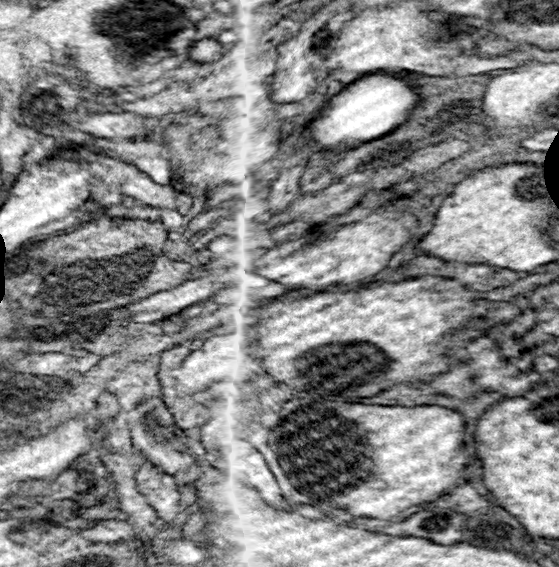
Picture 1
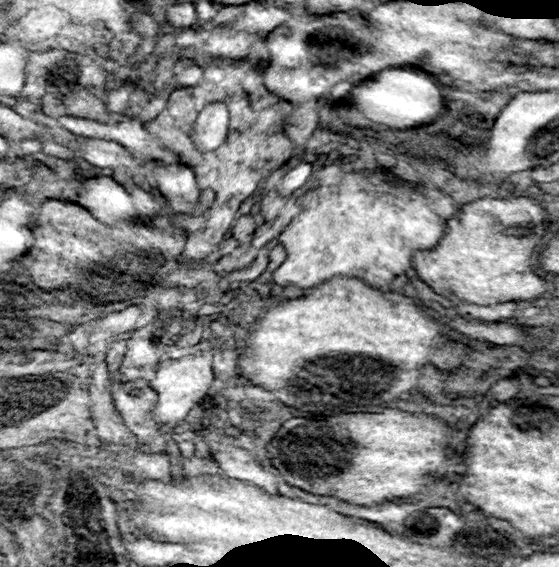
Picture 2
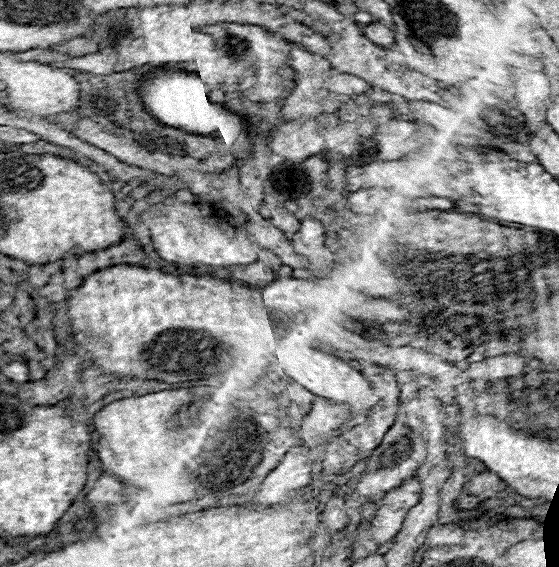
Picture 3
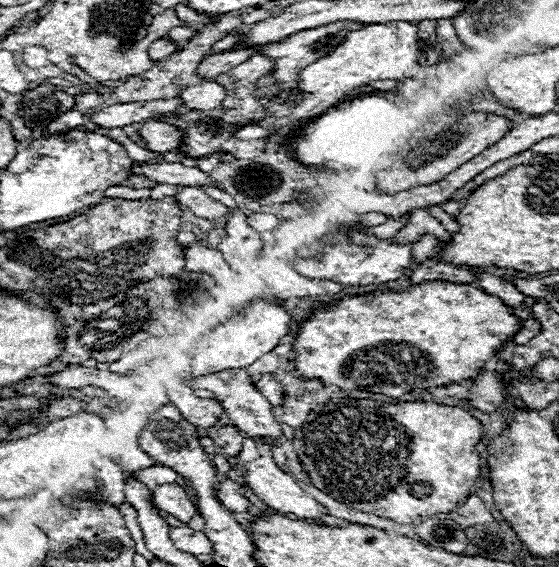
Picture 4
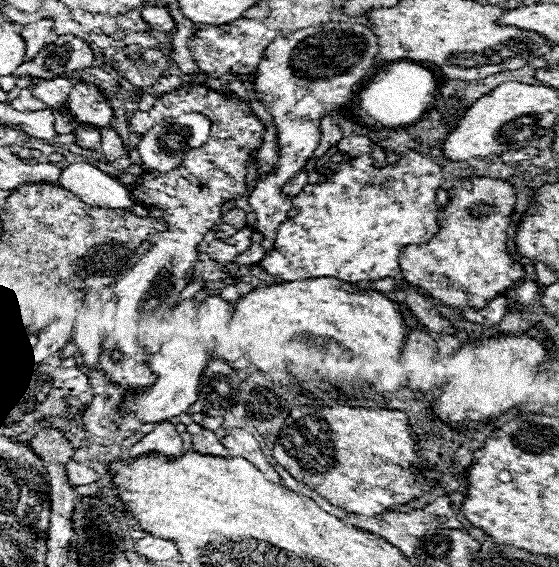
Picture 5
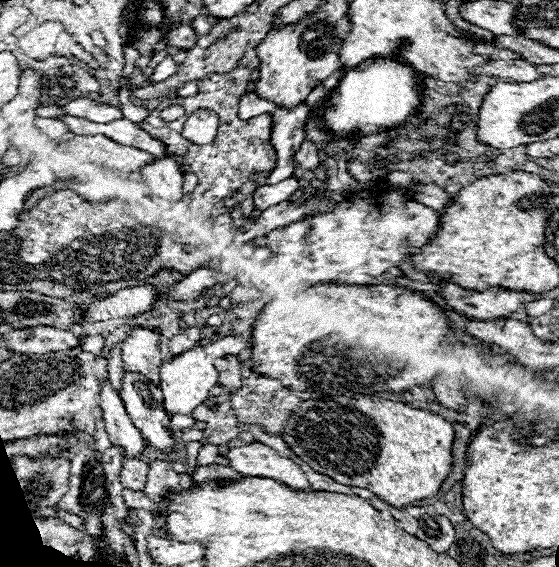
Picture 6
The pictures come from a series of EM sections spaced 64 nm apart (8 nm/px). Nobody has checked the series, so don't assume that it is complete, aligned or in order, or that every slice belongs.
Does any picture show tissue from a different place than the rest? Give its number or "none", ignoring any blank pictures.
none

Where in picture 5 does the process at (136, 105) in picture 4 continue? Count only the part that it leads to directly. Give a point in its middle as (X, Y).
(52, 92)

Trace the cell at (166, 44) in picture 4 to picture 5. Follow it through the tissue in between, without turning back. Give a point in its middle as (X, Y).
(159, 17)

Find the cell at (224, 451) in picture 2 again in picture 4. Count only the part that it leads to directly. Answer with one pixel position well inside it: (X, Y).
(276, 490)

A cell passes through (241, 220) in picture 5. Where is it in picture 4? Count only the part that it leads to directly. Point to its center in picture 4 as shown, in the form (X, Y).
(241, 241)

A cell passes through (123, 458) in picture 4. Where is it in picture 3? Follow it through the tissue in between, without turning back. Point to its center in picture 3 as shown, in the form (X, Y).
(417, 407)

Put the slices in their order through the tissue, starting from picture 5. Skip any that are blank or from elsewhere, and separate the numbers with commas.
5, 2, 6, 1, 3, 4

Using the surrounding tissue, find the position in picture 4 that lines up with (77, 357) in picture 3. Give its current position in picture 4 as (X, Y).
(489, 356)

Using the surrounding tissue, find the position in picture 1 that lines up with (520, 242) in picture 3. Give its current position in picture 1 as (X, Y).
(56, 250)

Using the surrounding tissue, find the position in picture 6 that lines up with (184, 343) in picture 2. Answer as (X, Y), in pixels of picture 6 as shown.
(184, 338)

